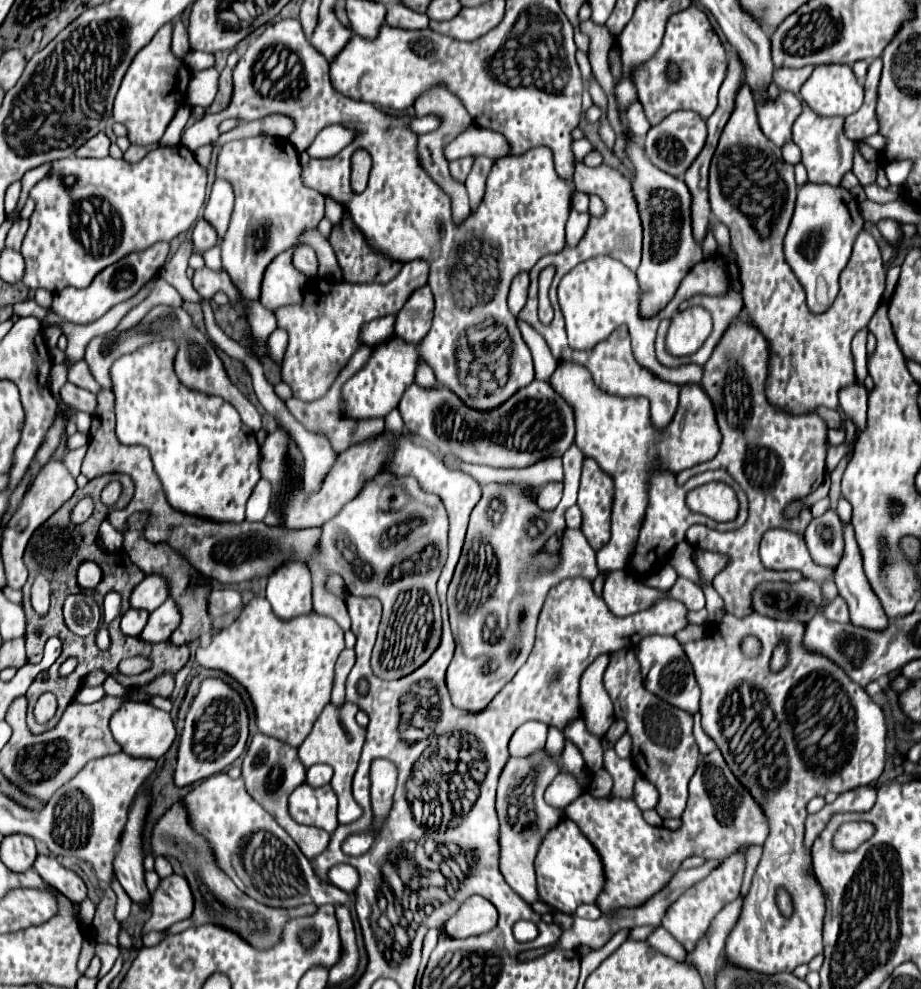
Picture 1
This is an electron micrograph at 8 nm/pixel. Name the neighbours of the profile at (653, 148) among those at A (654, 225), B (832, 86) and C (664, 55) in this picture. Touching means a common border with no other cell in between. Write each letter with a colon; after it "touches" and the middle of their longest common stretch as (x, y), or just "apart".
A: touches (655, 165)
B: apart
C: touches (682, 110)

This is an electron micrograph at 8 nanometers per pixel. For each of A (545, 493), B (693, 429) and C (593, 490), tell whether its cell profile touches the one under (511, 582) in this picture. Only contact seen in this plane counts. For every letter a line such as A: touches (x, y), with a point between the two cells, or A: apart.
A: touches (557, 504)
B: touches (580, 449)
C: touches (580, 481)

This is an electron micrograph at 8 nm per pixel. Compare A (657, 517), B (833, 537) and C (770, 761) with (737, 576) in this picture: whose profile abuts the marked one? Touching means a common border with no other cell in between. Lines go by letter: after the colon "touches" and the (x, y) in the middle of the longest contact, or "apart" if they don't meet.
A: touches (739, 487)
B: touches (808, 525)
C: touches (740, 617)

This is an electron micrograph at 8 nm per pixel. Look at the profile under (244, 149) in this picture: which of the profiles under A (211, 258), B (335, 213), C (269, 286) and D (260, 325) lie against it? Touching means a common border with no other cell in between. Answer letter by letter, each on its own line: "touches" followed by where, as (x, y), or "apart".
A: touches (220, 256)
B: touches (324, 206)
C: touches (266, 269)
D: touches (246, 307)

